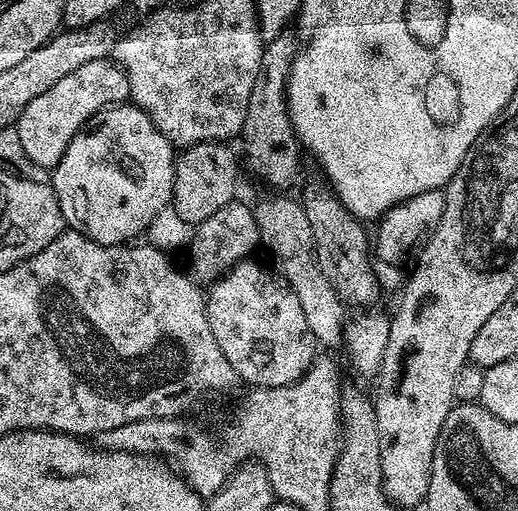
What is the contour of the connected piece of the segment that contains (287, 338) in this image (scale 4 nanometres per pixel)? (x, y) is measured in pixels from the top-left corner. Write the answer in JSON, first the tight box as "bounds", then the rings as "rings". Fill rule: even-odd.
{"bounds":[206,261,317,387],"rings":[[[240,261],[227,268],[206,292],[207,320],[225,361],[240,380],[257,387],[288,387],[317,358],[317,340],[305,321],[297,293],[270,266]],[[211,291],[211,292],[210,292]]]}

